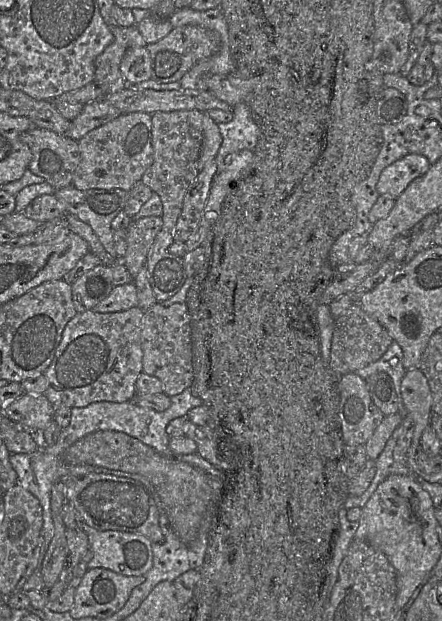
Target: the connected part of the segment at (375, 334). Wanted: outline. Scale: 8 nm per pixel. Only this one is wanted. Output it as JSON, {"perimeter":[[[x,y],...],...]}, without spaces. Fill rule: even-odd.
{"perimeter":[[[354,303],[335,319],[329,367],[341,376],[355,373],[379,360],[392,342],[393,339],[387,330],[377,320],[370,317],[358,303]]]}

